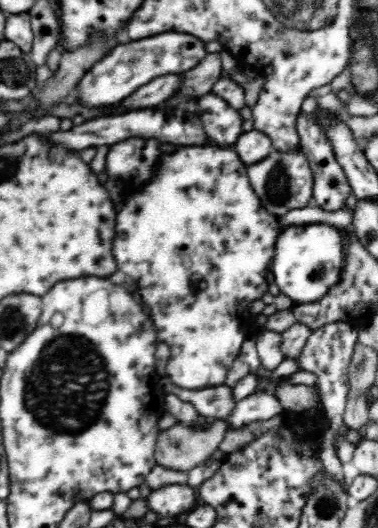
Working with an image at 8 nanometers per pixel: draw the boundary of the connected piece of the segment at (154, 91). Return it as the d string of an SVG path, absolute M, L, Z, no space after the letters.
M181 75L157 77L149 82L149 84L141 86L133 94L129 94L121 102L117 102L117 104L97 106L96 109L99 111L99 117L109 117L116 115L116 113L123 114L142 109L158 108L170 99L171 94L179 88L179 80L181 80Z

